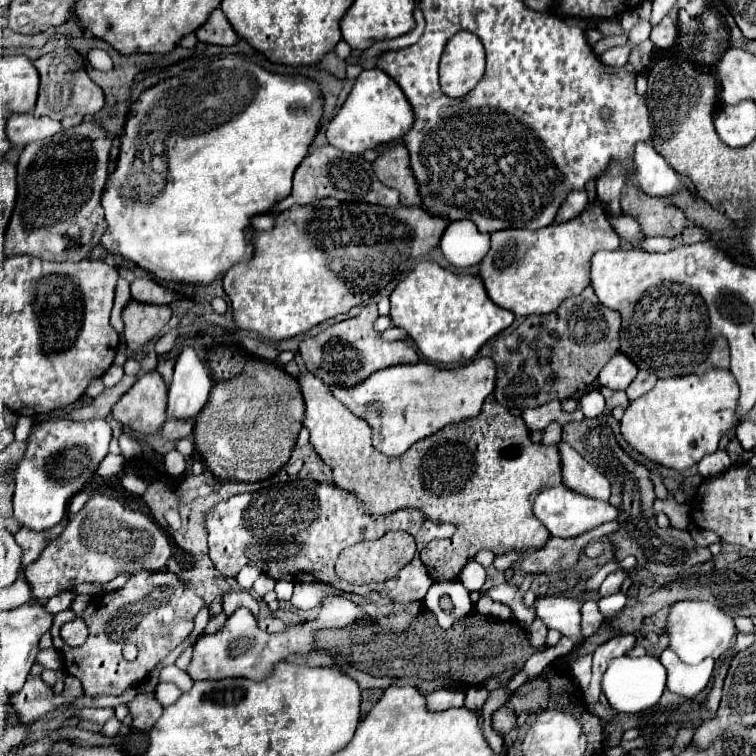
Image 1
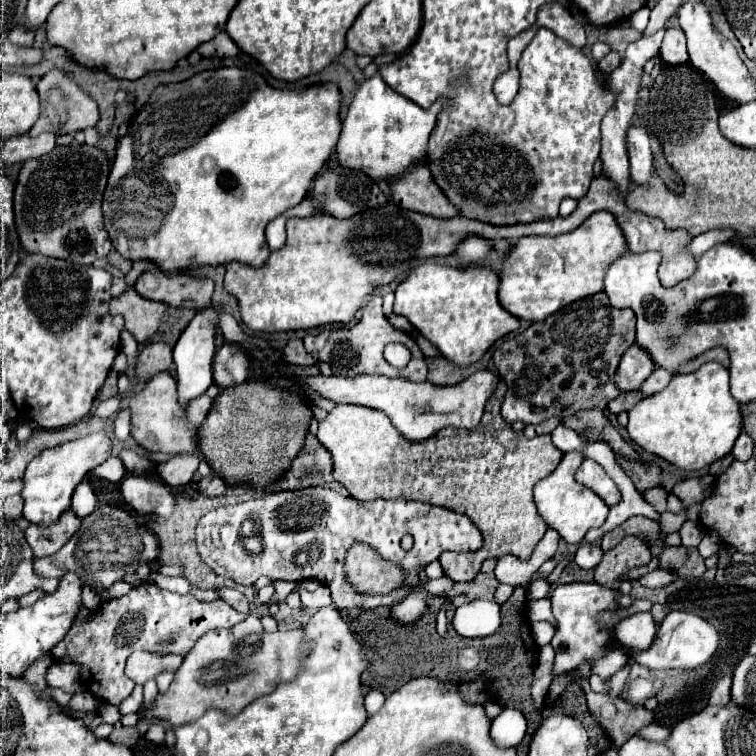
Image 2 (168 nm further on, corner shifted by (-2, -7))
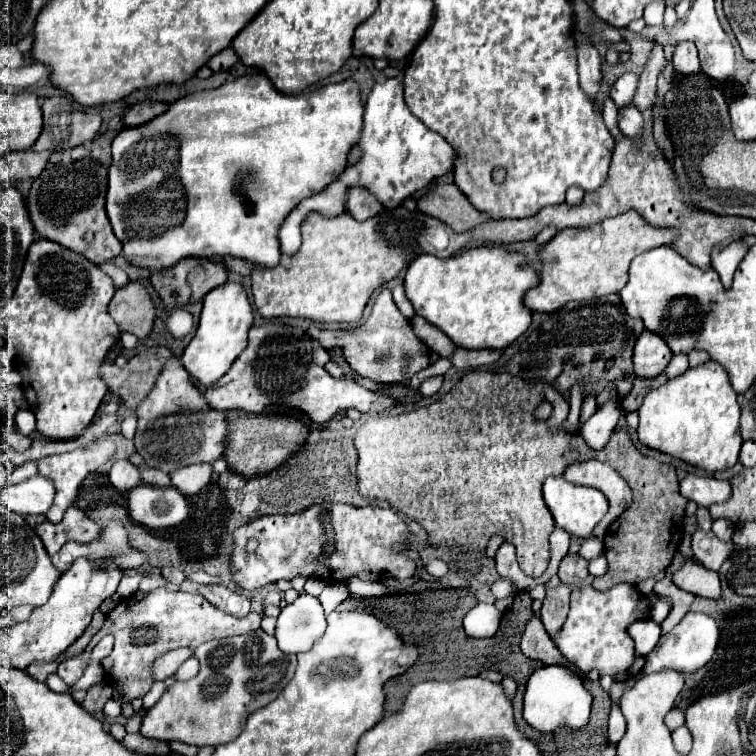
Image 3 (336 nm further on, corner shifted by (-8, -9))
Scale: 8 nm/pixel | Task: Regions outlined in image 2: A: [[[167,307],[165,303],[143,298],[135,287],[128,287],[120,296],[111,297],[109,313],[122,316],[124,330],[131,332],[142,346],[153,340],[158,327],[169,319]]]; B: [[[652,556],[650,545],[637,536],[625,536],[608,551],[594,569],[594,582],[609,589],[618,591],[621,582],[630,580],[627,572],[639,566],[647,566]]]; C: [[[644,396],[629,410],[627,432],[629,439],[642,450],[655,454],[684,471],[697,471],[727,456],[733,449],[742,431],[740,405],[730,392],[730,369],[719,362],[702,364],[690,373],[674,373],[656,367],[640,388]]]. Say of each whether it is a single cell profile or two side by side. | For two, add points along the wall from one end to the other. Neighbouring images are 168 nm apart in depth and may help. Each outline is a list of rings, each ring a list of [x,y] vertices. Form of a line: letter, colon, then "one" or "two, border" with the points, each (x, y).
A: one
B: one
C: two, border (674, 373), (665, 387), (644, 397)

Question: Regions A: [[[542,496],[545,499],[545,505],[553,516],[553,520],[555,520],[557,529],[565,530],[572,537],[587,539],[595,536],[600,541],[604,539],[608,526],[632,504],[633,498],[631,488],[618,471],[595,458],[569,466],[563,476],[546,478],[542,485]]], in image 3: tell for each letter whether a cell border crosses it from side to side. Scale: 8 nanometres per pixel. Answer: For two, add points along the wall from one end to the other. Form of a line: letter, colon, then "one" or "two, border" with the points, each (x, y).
A: two, border (562, 476), (575, 484), (596, 487), (608, 501), (606, 513), (593, 529), (594, 535)

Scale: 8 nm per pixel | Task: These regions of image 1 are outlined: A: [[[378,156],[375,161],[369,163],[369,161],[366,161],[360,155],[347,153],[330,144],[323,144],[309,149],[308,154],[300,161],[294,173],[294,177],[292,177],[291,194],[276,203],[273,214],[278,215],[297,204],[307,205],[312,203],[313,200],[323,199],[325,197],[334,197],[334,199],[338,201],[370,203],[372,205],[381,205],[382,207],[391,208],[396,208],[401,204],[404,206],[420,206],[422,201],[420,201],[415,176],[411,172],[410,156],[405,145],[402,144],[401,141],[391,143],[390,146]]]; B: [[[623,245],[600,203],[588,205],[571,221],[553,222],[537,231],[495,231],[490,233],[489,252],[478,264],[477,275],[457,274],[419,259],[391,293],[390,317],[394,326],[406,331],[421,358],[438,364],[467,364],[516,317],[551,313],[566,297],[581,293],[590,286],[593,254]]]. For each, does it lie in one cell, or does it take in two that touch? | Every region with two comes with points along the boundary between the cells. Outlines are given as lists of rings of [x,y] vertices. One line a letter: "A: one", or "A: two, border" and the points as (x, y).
A: two, border (371, 163), (374, 174), (384, 184), (391, 186), (398, 192), (401, 203)
B: two, border (477, 275), (483, 283), (486, 294), (498, 306), (505, 308), (515, 317)

